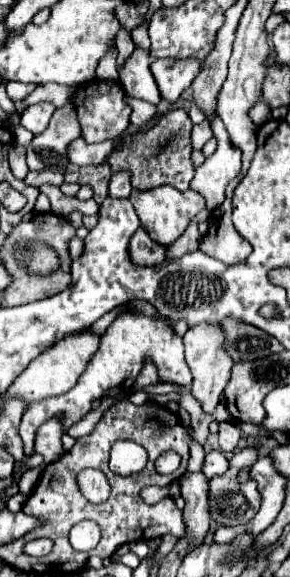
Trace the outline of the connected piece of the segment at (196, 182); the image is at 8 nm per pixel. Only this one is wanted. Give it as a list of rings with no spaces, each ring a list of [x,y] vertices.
[[[216,116],[212,122],[212,132],[218,142],[216,152],[196,168],[196,174],[190,182],[190,190],[198,192],[206,200],[206,208],[214,210],[224,202],[224,190],[230,180],[240,174],[240,150],[230,142],[224,124]]]

